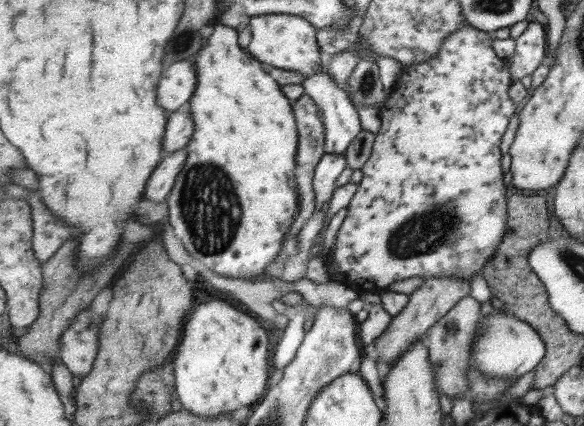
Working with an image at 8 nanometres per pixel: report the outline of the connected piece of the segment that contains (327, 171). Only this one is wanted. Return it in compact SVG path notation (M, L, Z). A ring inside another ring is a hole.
M326 152L321 162L317 165L313 186L316 187L316 211L323 211L327 216L332 216L329 210L332 208L333 194L337 190L337 180L343 174L343 170L349 166L349 155L329 154Z

